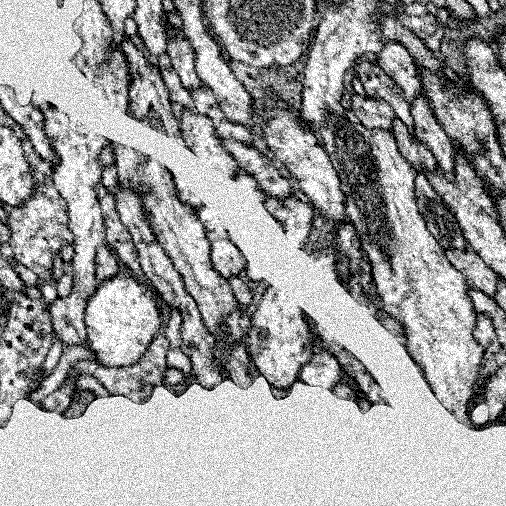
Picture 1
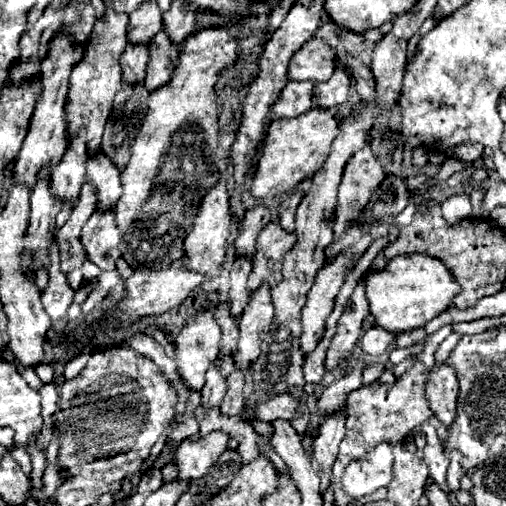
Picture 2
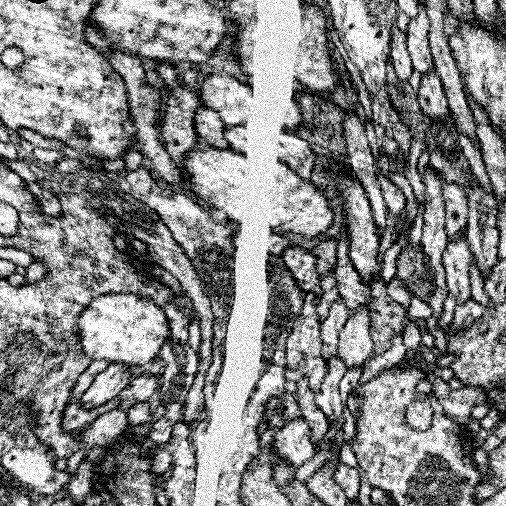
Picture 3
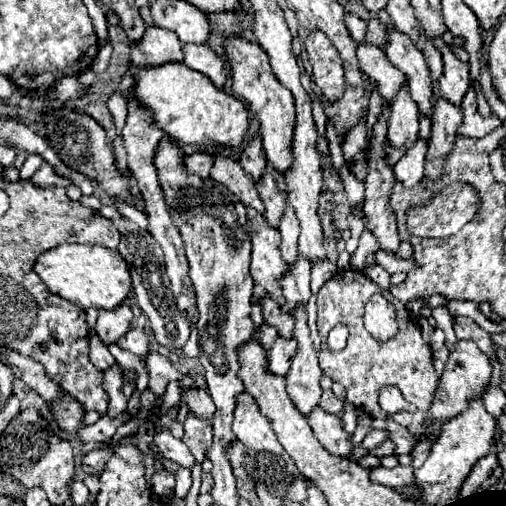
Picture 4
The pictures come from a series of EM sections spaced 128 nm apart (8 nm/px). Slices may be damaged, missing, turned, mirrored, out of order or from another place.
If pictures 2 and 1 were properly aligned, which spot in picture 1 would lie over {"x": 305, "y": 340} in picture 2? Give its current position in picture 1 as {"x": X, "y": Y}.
{"x": 144, "y": 223}

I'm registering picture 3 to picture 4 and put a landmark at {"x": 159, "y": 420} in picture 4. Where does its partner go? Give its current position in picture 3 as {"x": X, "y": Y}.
{"x": 131, "y": 471}

